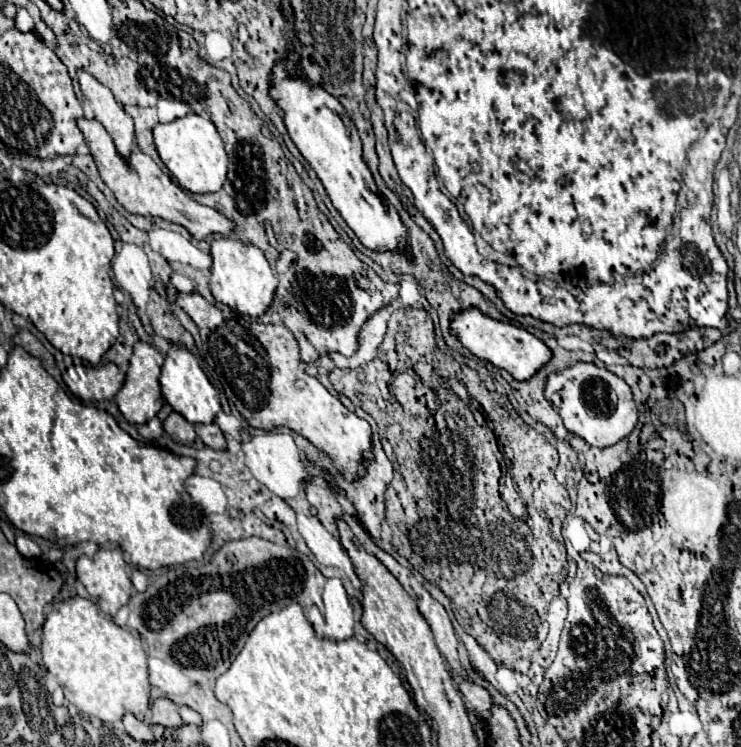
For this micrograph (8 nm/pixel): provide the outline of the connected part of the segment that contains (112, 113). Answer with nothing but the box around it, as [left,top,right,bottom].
[78,70,136,160]

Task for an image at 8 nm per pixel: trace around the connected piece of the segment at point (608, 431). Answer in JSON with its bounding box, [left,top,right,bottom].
[544,362,638,446]

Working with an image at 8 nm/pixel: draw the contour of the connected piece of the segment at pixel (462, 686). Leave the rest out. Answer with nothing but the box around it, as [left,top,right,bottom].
[458,676,492,722]

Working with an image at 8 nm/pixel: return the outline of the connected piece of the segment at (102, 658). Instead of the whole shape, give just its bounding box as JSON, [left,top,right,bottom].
[42,596,150,722]

